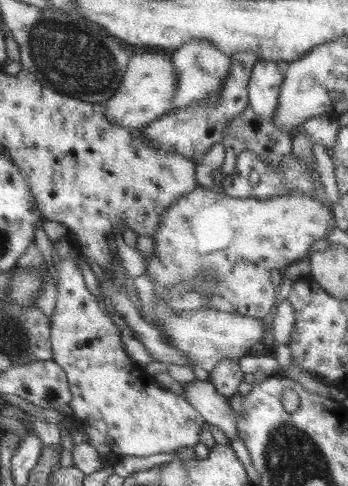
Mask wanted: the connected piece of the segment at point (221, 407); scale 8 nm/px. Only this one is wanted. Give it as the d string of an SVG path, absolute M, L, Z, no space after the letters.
M192 381L182 384L184 395L181 395L208 425L218 427L230 440L238 439L237 421L239 415L230 409L229 398L220 395L209 381Z

